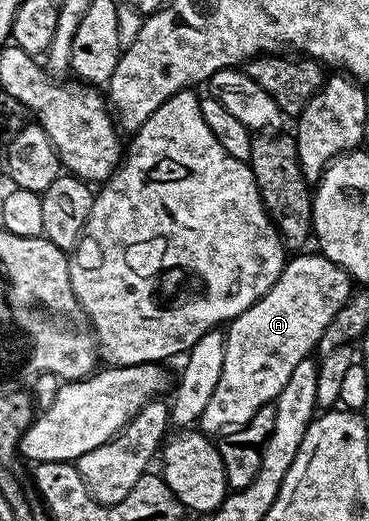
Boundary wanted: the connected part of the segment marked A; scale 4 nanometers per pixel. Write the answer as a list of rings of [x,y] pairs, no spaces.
[[[314,254],[299,255],[296,259],[288,258],[275,284],[254,305],[245,309],[245,313],[231,320],[226,328],[221,377],[197,422],[198,430],[204,435],[215,437],[228,429],[244,427],[262,407],[274,404],[281,389],[285,389],[289,382],[293,369],[297,369],[301,361],[309,358],[321,341],[325,329],[339,319],[339,310],[353,294],[353,279],[347,274],[346,269],[327,259],[326,254]]]

